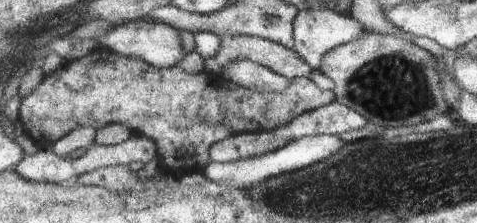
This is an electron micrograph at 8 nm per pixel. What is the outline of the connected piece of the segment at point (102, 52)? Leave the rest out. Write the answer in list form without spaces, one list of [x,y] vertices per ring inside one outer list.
[[[96,48],[88,57],[79,59],[75,62],[67,62],[62,70],[54,73],[54,75],[48,76],[44,81],[34,90],[32,95],[29,95],[26,100],[22,100],[17,106],[17,116],[18,120],[22,122],[27,132],[34,139],[34,143],[38,145],[37,151],[42,153],[51,152],[53,143],[66,137],[70,132],[76,128],[82,126],[90,126],[99,130],[108,124],[122,124],[128,127],[130,131],[134,133],[142,133],[149,138],[152,138],[157,143],[157,152],[160,161],[160,170],[166,169],[166,171],[173,173],[180,169],[186,169],[186,171],[192,171],[192,169],[202,169],[204,171],[211,163],[211,155],[209,154],[209,149],[217,144],[219,141],[225,140],[230,136],[236,134],[243,134],[248,132],[265,132],[272,131],[276,128],[291,124],[297,117],[303,115],[303,113],[314,111],[318,108],[323,108],[329,103],[336,101],[335,90],[326,91],[317,84],[317,82],[312,81],[312,78],[294,78],[291,80],[291,86],[288,88],[286,93],[280,92],[264,92],[260,93],[256,90],[251,90],[250,88],[245,88],[244,86],[238,85],[236,82],[229,80],[224,77],[222,73],[217,72],[204,72],[202,75],[195,75],[193,73],[183,70],[180,66],[174,66],[173,68],[158,68],[152,67],[149,63],[144,60],[139,60],[138,57],[126,57],[119,53],[114,53],[110,48]]]

